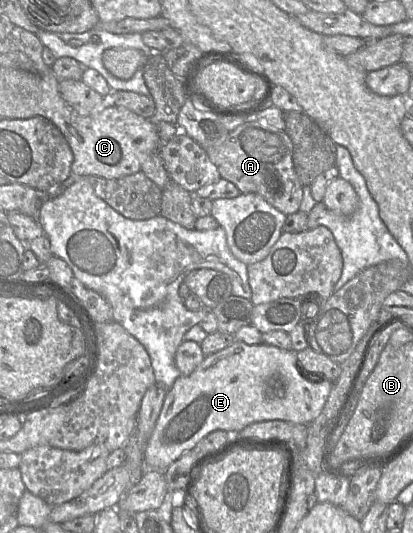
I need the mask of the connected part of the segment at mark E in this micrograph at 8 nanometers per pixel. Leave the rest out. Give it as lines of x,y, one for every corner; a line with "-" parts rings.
235,340
230,346
216,352
205,356
202,363
188,376
181,375
175,381
170,390
167,391
164,403
157,419
155,428
152,435
148,441
145,450
145,471
147,469
152,469
153,471
165,471
174,461
179,459
185,452
193,450
196,445
209,433
215,430
224,430
230,434
239,433
242,429
255,422
269,421
269,420
283,420
296,424
311,424
321,413
330,391
333,387
332,382
323,379
323,375
318,375
321,380
318,383
311,382
305,379
297,369
297,352
294,350
284,350
273,345
268,345
265,343
257,345
248,345
242,341

